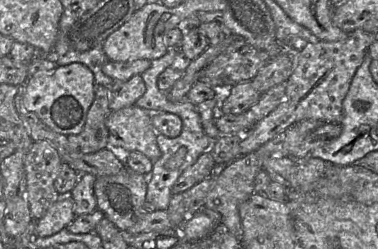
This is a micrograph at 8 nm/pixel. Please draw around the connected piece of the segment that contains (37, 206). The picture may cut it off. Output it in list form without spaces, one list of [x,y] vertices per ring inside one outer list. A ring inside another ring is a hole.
[[[47,140],[33,142],[24,158],[27,201],[33,220],[41,219],[49,207],[59,200],[54,182],[60,172],[61,163],[57,149]]]

